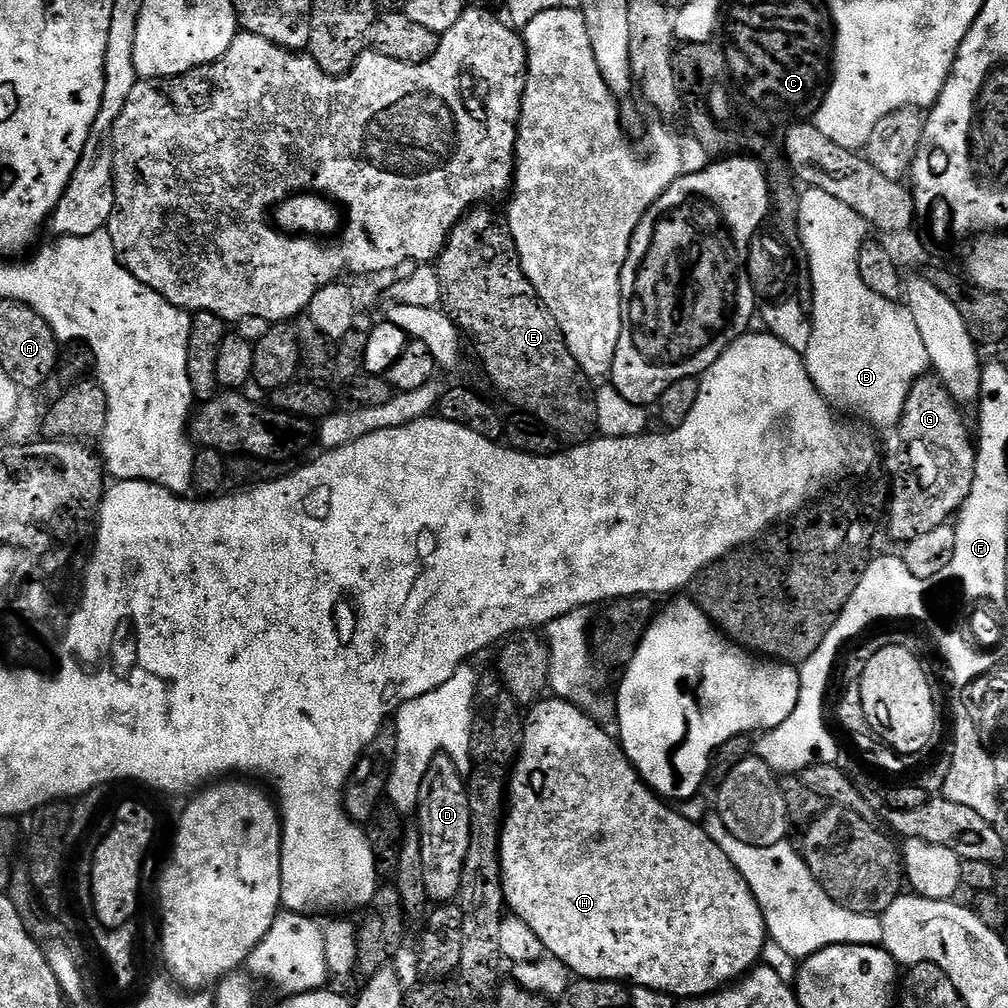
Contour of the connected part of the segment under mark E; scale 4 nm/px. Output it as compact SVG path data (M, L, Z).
M477 206L472 208L471 211L465 212L464 217L452 228L452 233L449 234L447 242L444 243L444 248L440 251L434 267L438 274L438 282L442 286L442 298L440 299L440 303L443 311L451 316L456 327L460 329L461 333L463 333L467 339L468 336L472 339L472 344L476 347L476 356L480 359L480 364L484 367L484 372L488 375L489 382L516 407L516 410L531 416L534 420L540 420L546 427L551 428L552 431L557 434L563 434L565 437L567 437L566 435L572 436L571 443L573 445L586 444L589 440L593 439L598 432L596 427L596 423L598 422L598 410L596 409L594 388L588 385L591 384L590 377L578 366L574 354L570 354L570 350L566 346L564 335L558 326L558 322L554 318L554 314L550 314L550 310L542 302L542 298L536 293L532 283L526 278L526 274L522 270L520 259L516 253L514 238L512 237L512 231L508 225L505 213L503 211L495 212L492 206Z

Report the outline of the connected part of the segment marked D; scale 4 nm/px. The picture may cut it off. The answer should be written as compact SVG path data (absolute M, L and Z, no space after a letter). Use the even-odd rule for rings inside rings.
M443 754L436 756L422 778L422 794L418 809L418 825L421 832L425 889L429 901L444 906L457 899L460 879L466 862L466 850L470 850L470 798L468 784L457 779L459 771Z

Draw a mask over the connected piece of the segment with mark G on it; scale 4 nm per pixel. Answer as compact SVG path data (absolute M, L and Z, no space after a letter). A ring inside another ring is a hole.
M925 374L908 395L898 425L904 439L904 481L892 500L892 536L899 542L913 540L957 515L974 483L977 441L956 402L935 375Z

